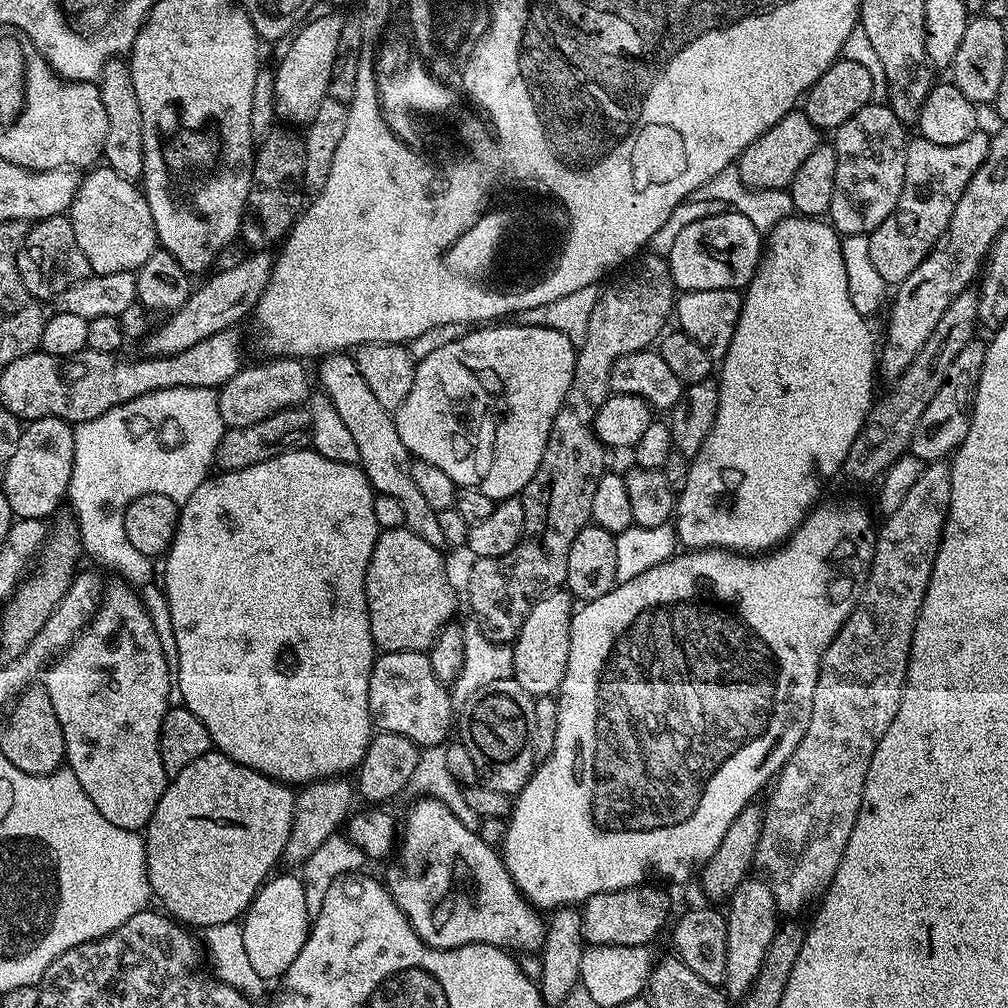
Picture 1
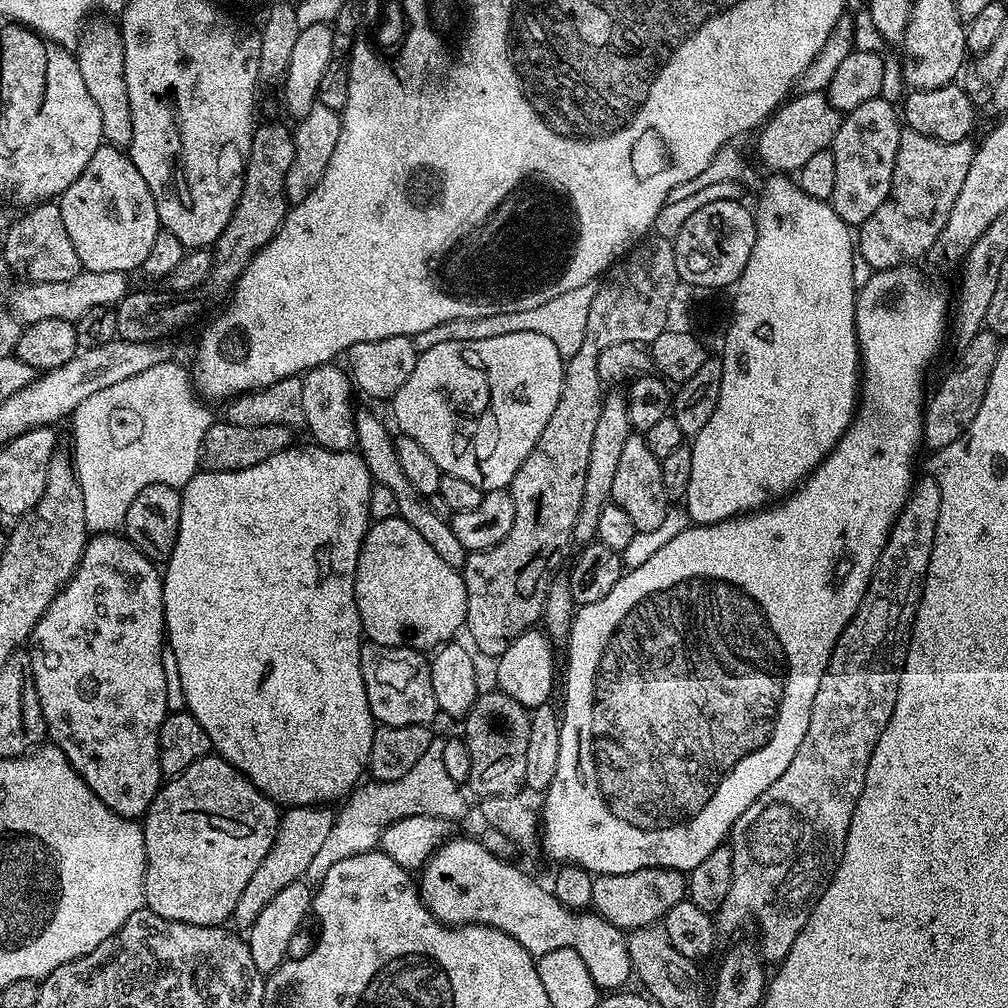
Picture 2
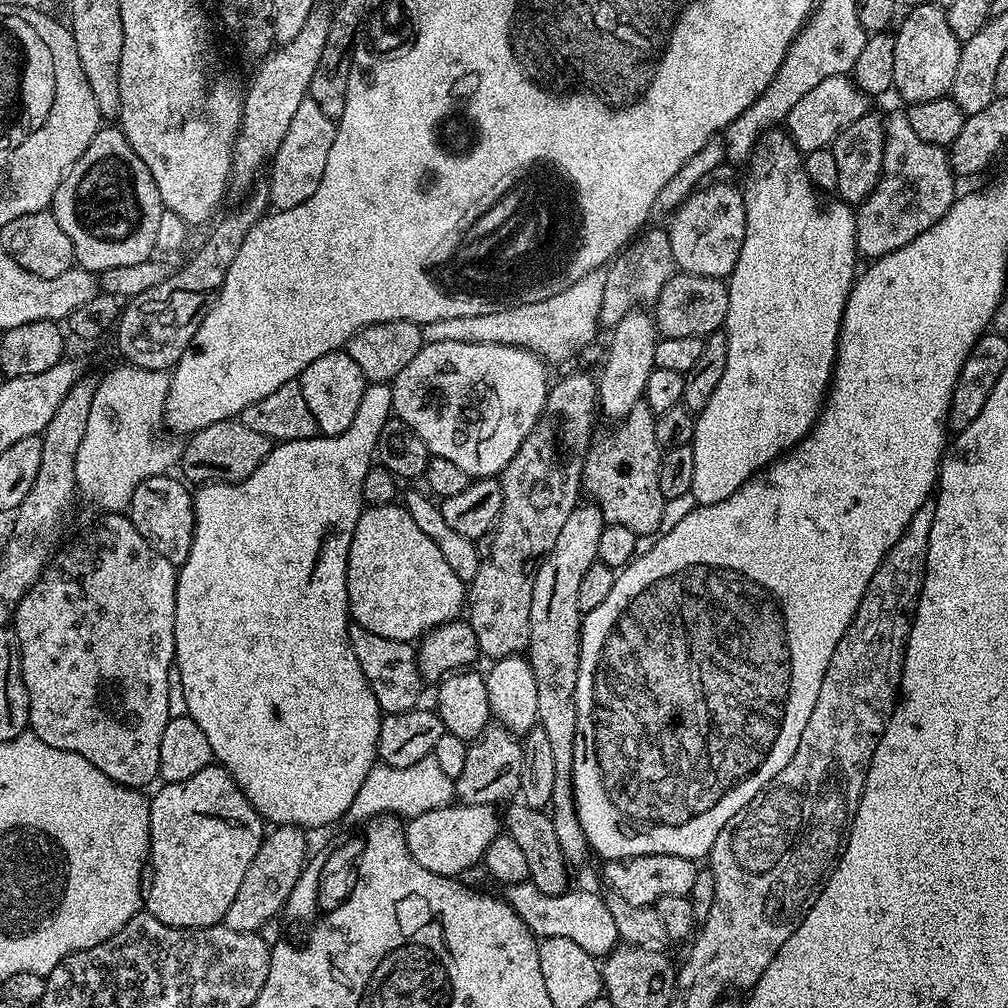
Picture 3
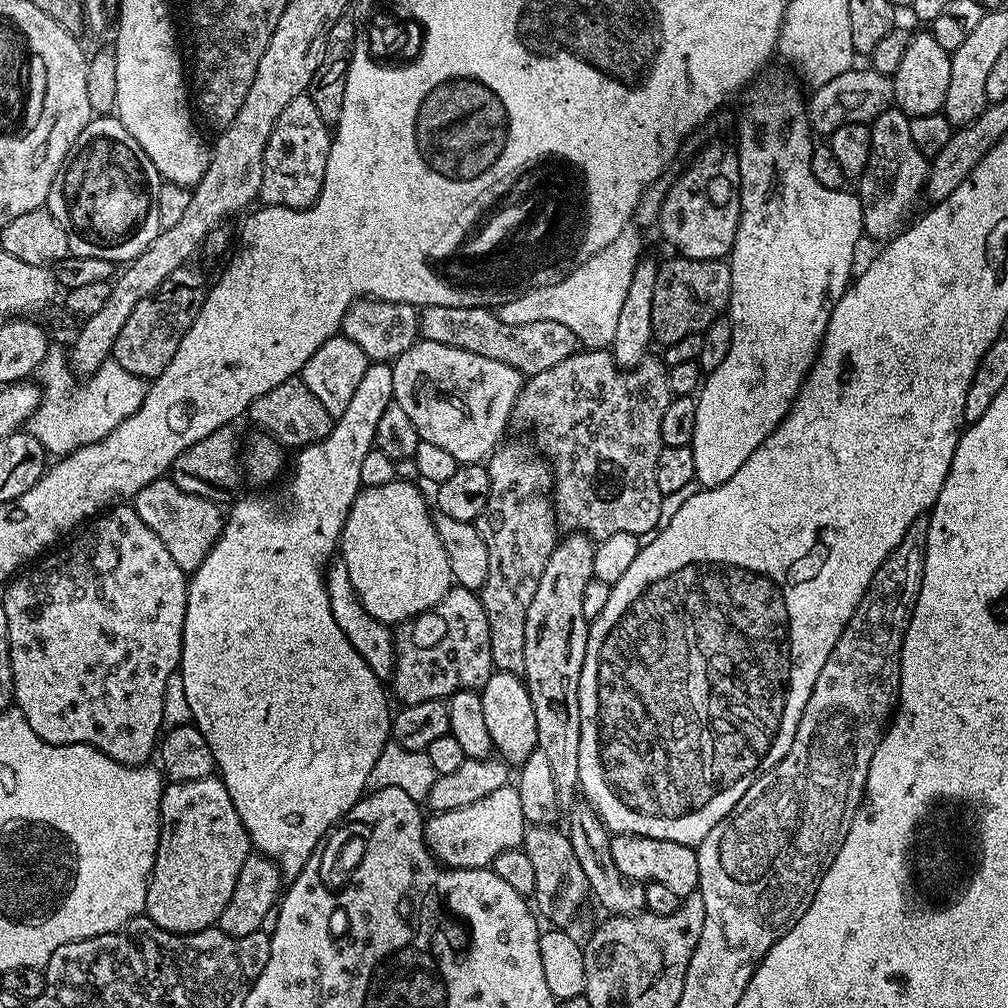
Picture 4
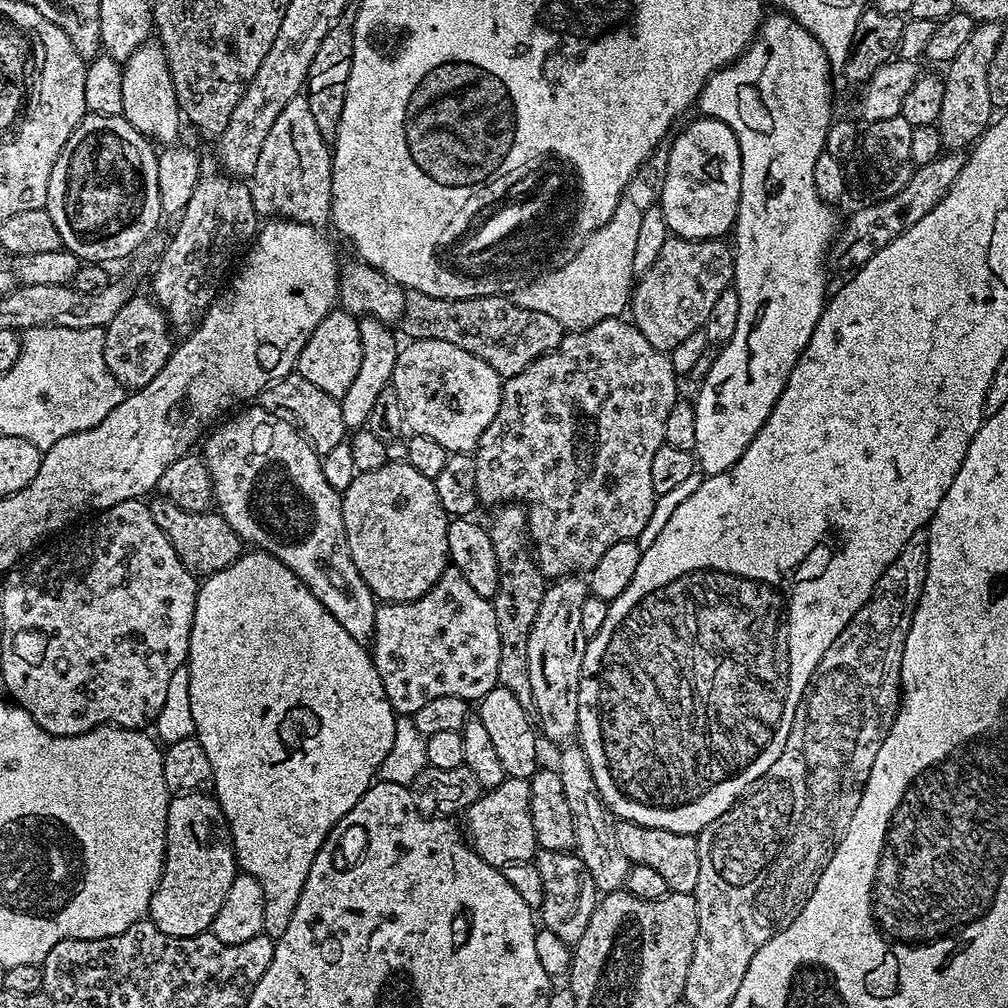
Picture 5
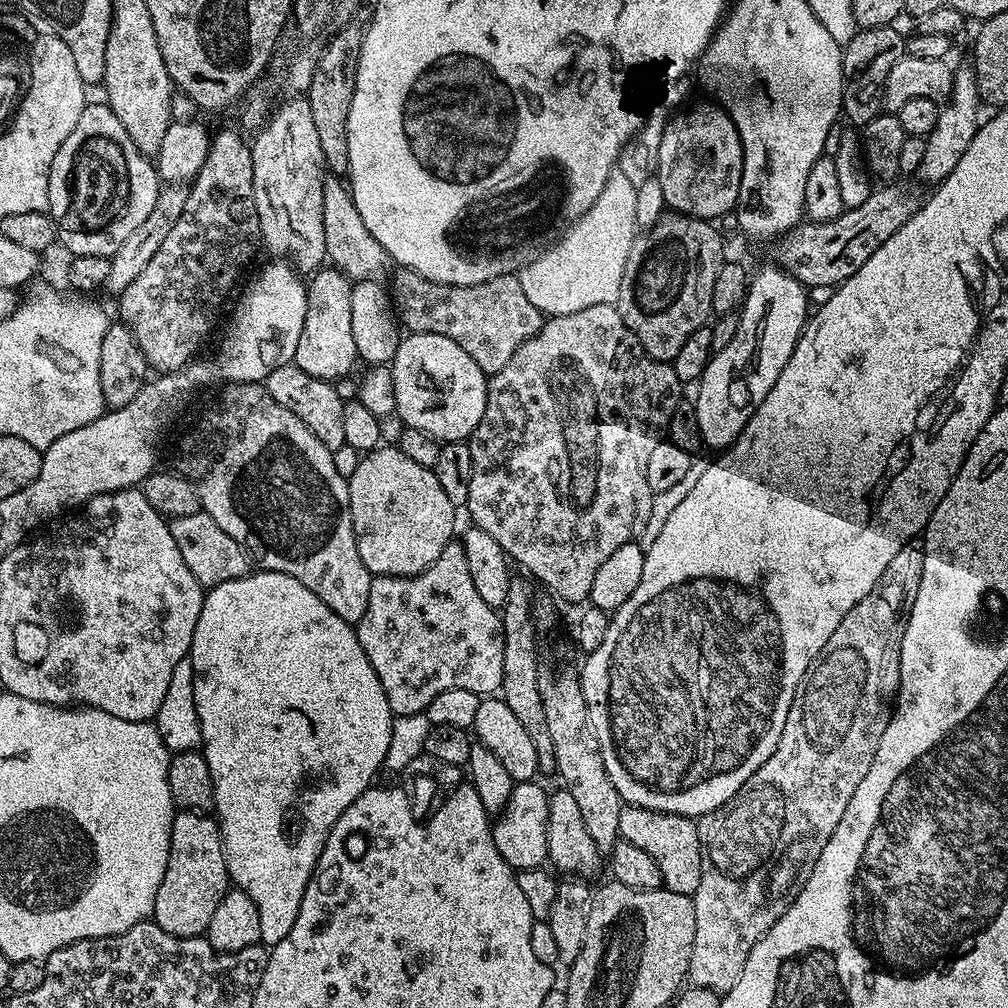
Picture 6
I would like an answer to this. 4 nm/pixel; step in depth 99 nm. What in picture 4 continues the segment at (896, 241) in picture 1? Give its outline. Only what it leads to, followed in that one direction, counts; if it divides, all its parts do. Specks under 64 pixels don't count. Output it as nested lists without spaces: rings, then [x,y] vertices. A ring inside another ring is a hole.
[[[889,106],[882,114],[878,114],[871,121],[868,132],[869,157],[858,176],[864,236],[887,242],[904,231],[906,221],[913,215],[912,203],[916,200],[916,191],[925,187],[930,160],[918,150],[918,146],[914,146],[914,138],[910,134],[910,117],[895,106]]]

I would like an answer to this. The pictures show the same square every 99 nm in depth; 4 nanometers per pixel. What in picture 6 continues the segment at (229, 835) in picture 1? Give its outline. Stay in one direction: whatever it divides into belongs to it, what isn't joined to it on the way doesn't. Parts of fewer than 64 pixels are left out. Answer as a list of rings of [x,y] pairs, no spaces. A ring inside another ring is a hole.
[[[200,810],[177,811],[172,818],[166,874],[162,874],[162,886],[158,886],[158,894],[154,898],[154,923],[166,930],[166,934],[204,936],[210,926],[210,918],[214,918],[214,910],[218,910],[218,902],[222,902],[229,888],[219,823]]]

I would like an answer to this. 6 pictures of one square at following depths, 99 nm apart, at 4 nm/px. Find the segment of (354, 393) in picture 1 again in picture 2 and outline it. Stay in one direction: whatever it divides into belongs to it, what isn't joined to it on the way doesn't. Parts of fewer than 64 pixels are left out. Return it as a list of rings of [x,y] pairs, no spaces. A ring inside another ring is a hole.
[[[357,411],[355,418],[356,448],[366,462],[373,481],[382,486],[390,486],[390,491],[393,492],[394,498],[398,502],[400,517],[406,522],[410,522],[410,526],[414,526],[414,530],[418,530],[418,534],[422,534],[422,538],[426,538],[426,542],[436,551],[438,558],[444,559],[450,566],[463,569],[466,553],[462,542],[458,542],[451,523],[447,519],[438,518],[431,509],[429,501],[421,496],[418,490],[414,490],[414,486],[410,486],[406,474],[402,474],[402,466],[398,466],[398,454],[393,433],[388,433],[387,426],[372,412]]]

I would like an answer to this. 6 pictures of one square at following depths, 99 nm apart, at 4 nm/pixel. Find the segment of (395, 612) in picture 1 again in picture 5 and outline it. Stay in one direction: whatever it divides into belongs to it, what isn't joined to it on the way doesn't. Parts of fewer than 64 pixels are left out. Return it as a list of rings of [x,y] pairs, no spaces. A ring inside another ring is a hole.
[[[406,462],[357,472],[340,497],[350,558],[377,601],[401,604],[422,598],[449,567],[449,515],[438,502],[436,481]]]

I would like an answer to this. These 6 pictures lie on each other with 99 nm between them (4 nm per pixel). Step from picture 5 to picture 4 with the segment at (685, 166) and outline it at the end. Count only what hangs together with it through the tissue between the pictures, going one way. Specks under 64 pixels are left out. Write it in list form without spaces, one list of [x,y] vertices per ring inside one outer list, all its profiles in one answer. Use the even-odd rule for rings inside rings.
[[[721,142],[701,147],[700,157],[681,171],[662,202],[658,232],[677,249],[679,255],[695,260],[722,260],[731,253],[740,221],[740,157]]]

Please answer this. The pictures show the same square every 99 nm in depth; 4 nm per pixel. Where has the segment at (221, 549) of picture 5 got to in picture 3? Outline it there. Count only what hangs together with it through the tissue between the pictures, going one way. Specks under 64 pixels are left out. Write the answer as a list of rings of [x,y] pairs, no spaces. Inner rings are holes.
[[[165,474],[146,478],[134,490],[126,515],[132,521],[134,530],[138,530],[138,534],[142,534],[146,542],[150,542],[155,552],[162,554],[166,562],[179,566],[186,562],[190,554],[190,546],[196,529],[196,515],[192,505],[193,493],[189,485],[183,479],[175,480],[174,477],[175,475]]]

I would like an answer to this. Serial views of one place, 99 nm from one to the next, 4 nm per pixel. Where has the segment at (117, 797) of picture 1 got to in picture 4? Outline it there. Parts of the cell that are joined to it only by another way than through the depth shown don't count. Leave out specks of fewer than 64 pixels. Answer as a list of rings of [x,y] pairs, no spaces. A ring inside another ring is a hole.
[[[113,506],[101,512],[99,516],[87,521],[75,535],[68,539],[65,539],[55,550],[49,551],[39,562],[21,571],[3,589],[5,592],[2,607],[6,610],[8,623],[15,707],[24,715],[26,722],[30,722],[30,730],[34,730],[34,734],[38,734],[38,738],[46,742],[89,744],[90,747],[114,758],[119,764],[147,765],[151,761],[148,759],[151,756],[153,759],[157,751],[158,741],[161,739],[164,728],[163,695],[166,694],[167,679],[177,672],[180,666],[189,577],[178,566],[178,562],[170,558],[166,546],[162,546],[161,540],[158,539],[158,534],[154,534],[154,530],[150,530],[150,526],[146,526],[146,522],[138,518],[136,509],[132,506]]]

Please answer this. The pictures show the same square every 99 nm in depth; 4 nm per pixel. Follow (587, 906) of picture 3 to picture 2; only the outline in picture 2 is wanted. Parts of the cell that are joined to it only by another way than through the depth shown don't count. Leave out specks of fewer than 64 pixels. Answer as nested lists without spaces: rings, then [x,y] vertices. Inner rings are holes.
[[[449,838],[444,841],[444,844],[439,848],[438,851],[435,852],[429,858],[427,864],[424,865],[422,871],[418,876],[418,887],[420,890],[420,896],[424,900],[424,904],[428,907],[432,913],[435,914],[438,920],[441,920],[444,924],[451,924],[453,926],[458,924],[485,924],[486,926],[490,926],[491,928],[497,928],[498,930],[502,930],[506,934],[510,934],[517,940],[518,942],[522,942],[522,946],[526,951],[528,951],[532,957],[538,958],[542,954],[550,954],[550,950],[558,950],[559,948],[572,948],[575,952],[580,955],[582,958],[582,962],[586,962],[586,970],[590,970],[590,976],[594,978],[594,982],[598,985],[602,990],[620,990],[625,987],[624,984],[630,977],[633,975],[632,963],[630,962],[630,954],[628,953],[628,945],[627,943],[620,942],[620,944],[616,944],[616,940],[611,936],[613,933],[611,931],[608,932],[600,932],[596,936],[596,924],[598,925],[598,920],[595,915],[589,914],[589,916],[584,916],[588,914],[577,914],[573,909],[567,908],[566,906],[562,906],[562,902],[558,902],[558,898],[554,895],[551,890],[547,887],[544,888],[539,884],[538,881],[535,880],[532,876],[527,876],[526,873],[523,872],[520,868],[515,868],[514,863],[509,862],[507,859],[500,859],[492,854],[490,851],[486,850],[486,846],[481,844],[479,839],[474,838],[474,840],[455,840],[455,838]]]

